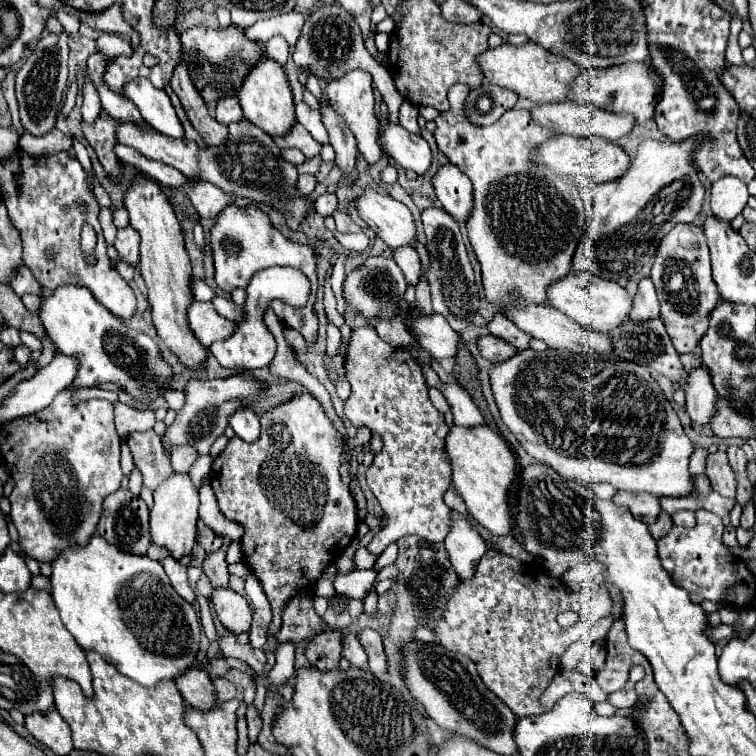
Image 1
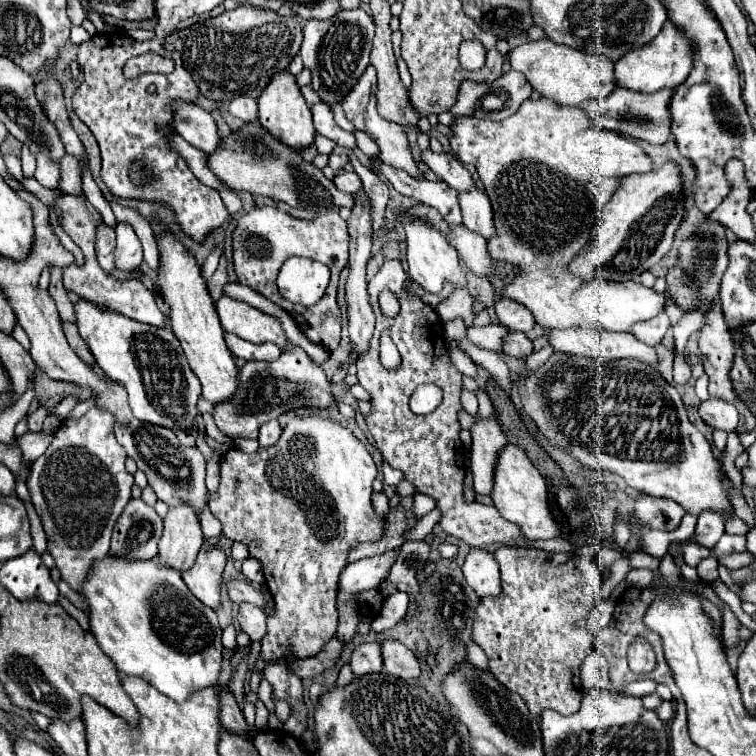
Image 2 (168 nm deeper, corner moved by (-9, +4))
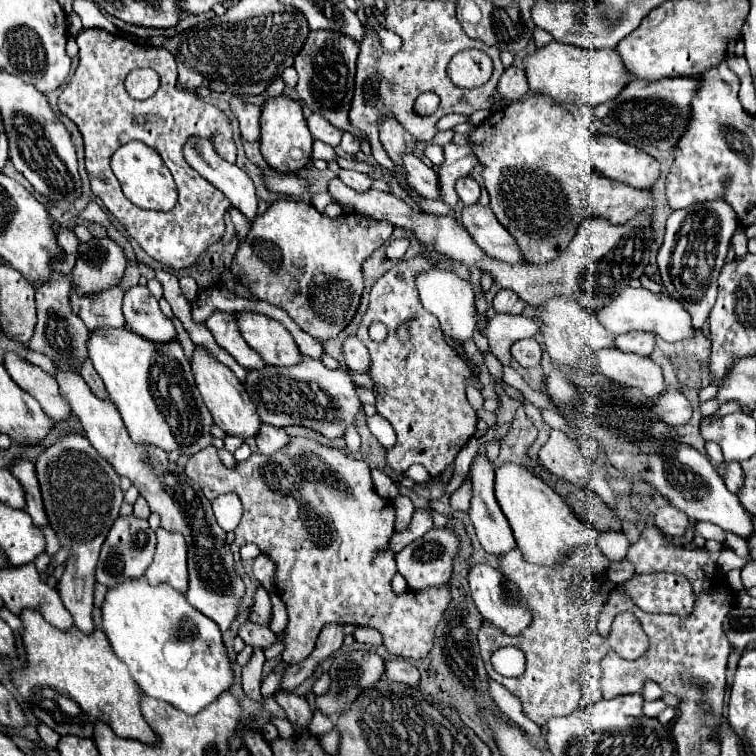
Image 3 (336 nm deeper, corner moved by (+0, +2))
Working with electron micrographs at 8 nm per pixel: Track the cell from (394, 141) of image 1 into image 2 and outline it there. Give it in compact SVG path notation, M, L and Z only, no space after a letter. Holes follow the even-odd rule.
M426 149L426 151L420 153L420 159L430 171L434 171L438 175L438 179L446 181L456 191L466 191L466 189L474 187L470 173L454 157L446 155L446 153L434 153L432 149Z

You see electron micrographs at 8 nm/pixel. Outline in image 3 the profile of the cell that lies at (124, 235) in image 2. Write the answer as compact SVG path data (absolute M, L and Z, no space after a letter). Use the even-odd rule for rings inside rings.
M93 237L77 249L77 261L71 271L73 289L79 297L93 297L119 285L125 267L125 253L113 239Z

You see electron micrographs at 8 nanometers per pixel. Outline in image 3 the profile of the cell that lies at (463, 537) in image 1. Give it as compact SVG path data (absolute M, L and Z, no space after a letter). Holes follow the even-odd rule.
M473 565L469 573L469 589L481 617L497 629L505 631L505 635L521 635L533 623L533 615L525 605L521 591L499 569L493 569L489 565Z

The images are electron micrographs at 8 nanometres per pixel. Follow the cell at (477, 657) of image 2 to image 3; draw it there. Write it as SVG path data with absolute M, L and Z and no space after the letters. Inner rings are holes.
M493 681L489 685L491 685L491 697L499 705L499 709L505 713L505 717L509 717L515 725L519 725L525 731L525 735L529 735L529 737L537 735L537 725L523 715L521 701L513 693L509 693L503 685L493 683Z

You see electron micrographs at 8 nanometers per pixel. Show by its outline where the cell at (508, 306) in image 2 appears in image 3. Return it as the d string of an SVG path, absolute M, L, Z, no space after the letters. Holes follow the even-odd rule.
M501 289L493 299L493 307L495 307L497 313L513 313L513 315L517 315L517 313L521 313L525 309L525 305L527 303L511 289Z

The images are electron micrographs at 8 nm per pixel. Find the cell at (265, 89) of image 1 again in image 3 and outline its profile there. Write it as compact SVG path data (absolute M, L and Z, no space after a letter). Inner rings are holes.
M289 97L269 99L263 107L261 115L261 155L263 159L279 173L299 171L307 167L313 151L313 135L307 129L307 121L303 117L301 105Z

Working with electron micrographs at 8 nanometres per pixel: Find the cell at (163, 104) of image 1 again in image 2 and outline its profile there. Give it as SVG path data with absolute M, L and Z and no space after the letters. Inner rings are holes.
M174 101L174 115L172 115L172 127L178 131L190 145L198 147L204 153L212 153L220 141L216 123L198 105L192 105L188 101Z

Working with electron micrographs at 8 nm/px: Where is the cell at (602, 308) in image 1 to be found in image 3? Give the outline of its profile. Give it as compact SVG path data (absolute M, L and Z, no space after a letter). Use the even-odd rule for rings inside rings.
M627 287L623 291L623 295L617 295L617 299L609 307L603 307L603 311L599 311L599 315L591 315L591 317L599 319L599 323L605 329L609 329L613 335L627 333L627 331L647 331L647 333L661 337L663 341L681 341L681 339L693 337L697 331L691 323L689 311L685 311L685 307L681 303L677 303L677 299L673 299L665 291L651 293L643 287L637 287L637 289Z

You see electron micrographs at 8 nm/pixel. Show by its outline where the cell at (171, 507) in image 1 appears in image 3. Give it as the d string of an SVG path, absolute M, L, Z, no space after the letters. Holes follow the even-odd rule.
M163 527L157 529L157 551L155 559L145 573L151 585L167 583L185 595L189 585L187 573L187 543L183 535L169 533Z

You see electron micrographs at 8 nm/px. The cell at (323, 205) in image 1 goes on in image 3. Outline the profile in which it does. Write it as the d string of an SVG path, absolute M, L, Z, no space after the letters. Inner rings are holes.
M345 169L339 173L339 179L341 179L347 187L351 187L353 191L357 191L357 193L369 191L369 189L371 189L371 183L373 183L373 179L371 179L369 175L357 173L357 171L345 171Z

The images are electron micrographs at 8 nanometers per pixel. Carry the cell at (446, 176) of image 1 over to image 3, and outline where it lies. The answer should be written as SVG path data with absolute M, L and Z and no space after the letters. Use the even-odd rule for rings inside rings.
M479 203L465 207L461 213L461 221L467 233L475 239L475 243L493 259L503 263L527 263L515 243L513 235L497 221L495 213L489 207Z

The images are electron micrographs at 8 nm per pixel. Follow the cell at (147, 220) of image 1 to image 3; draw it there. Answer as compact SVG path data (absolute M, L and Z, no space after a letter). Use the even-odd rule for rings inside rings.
M195 347L193 359L191 359L191 367L193 367L193 375L197 381L197 389L205 401L205 405L209 407L215 425L221 427L227 435L233 437L241 437L241 439L249 439L255 437L261 429L261 417L257 415L255 403L249 399L245 387L241 385L241 381L233 375L233 371L225 365L221 365L213 355L209 355L203 347Z

